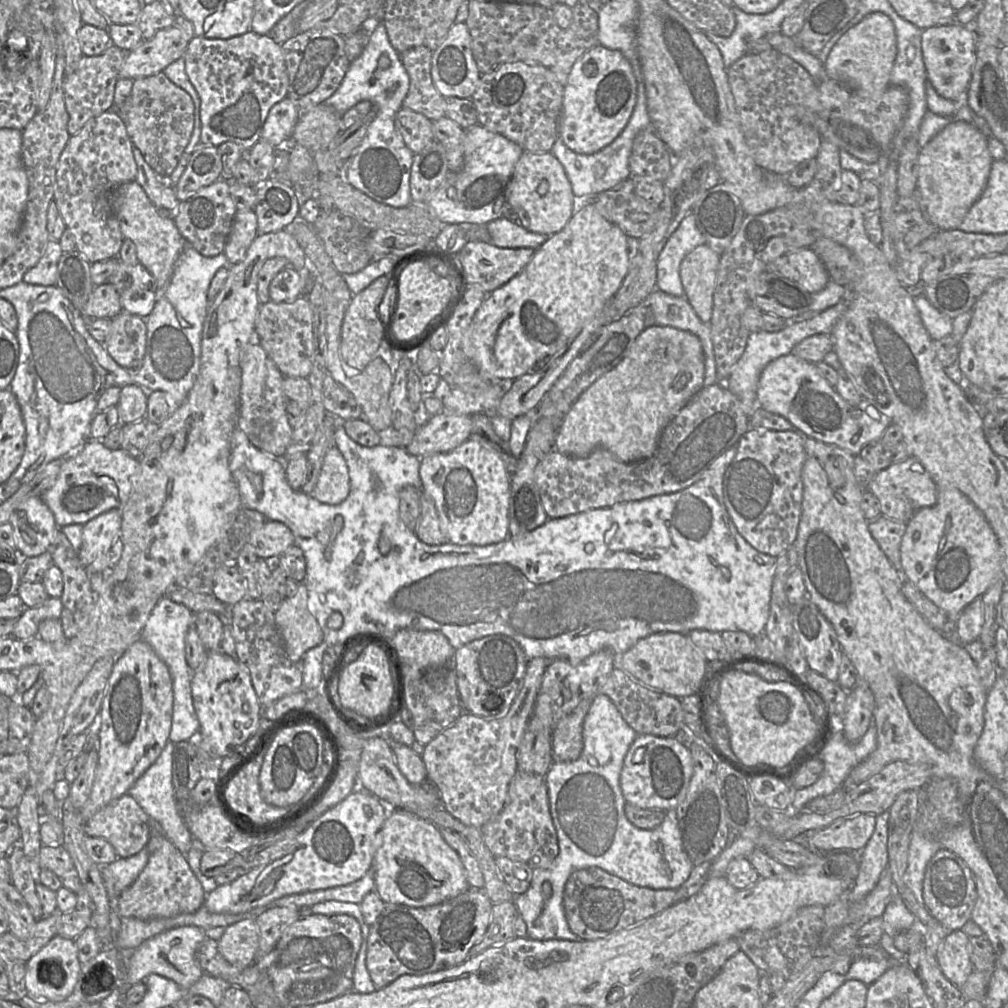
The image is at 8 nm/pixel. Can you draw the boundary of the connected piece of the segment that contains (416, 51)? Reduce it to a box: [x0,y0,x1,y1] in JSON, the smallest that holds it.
[400,46,446,121]

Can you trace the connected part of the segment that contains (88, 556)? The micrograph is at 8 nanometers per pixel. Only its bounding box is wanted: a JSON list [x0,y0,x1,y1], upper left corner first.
[78,509,121,575]

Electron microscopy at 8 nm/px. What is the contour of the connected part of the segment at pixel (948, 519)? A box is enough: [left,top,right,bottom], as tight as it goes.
[900,488,1002,617]

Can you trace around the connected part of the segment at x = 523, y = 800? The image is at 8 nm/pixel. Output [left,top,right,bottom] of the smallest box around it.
[480,770,558,869]

